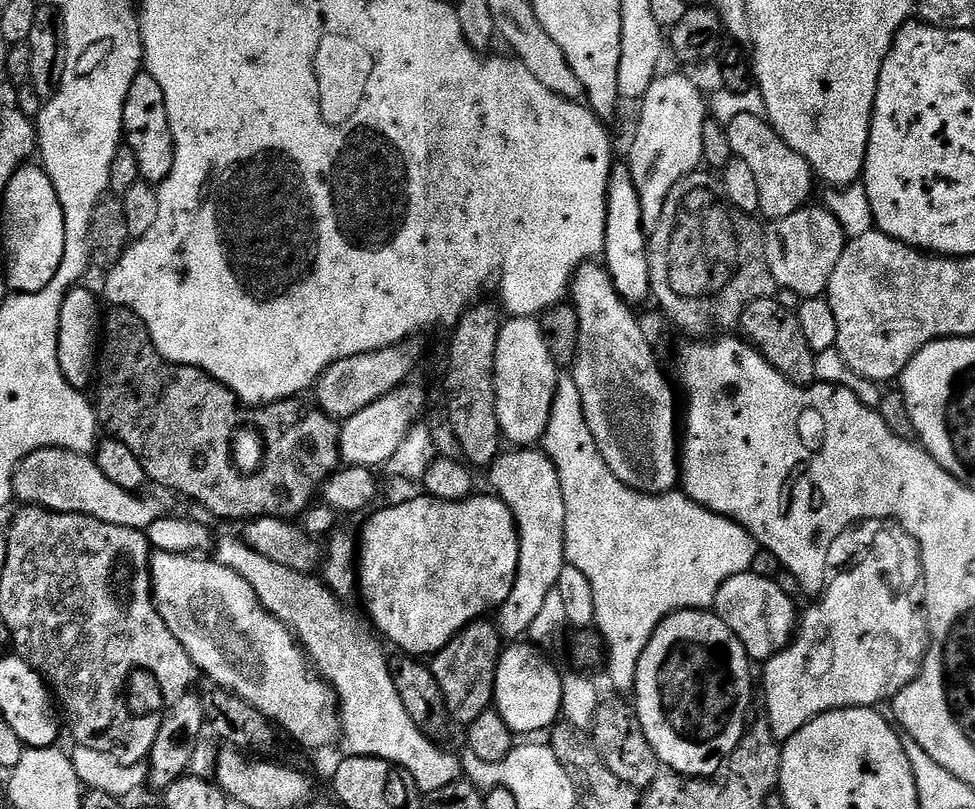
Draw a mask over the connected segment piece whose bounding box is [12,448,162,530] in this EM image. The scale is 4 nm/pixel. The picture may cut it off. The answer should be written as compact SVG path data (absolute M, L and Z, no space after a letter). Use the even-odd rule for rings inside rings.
M43 448L16 465L12 494L24 506L93 516L107 524L127 528L148 529L162 516L158 501L136 492L127 492L110 482L92 456L80 456L77 452L64 452L60 448Z

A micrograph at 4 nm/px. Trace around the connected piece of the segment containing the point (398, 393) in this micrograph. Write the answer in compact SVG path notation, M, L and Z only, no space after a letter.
M401 386L395 388L386 398L370 402L366 410L358 410L348 420L340 424L340 459L345 465L354 468L373 470L387 465L394 458L398 446L408 437L408 433L417 427L420 415L424 412L424 392L420 388Z

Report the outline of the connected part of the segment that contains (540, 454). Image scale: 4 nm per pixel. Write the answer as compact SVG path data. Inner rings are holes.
M535 447L501 451L492 467L487 469L486 476L492 483L491 491L499 496L510 510L520 535L514 590L510 590L510 598L506 598L506 602L494 616L494 623L501 637L505 641L516 642L529 635L534 618L540 613L550 590L556 588L558 578L566 566L566 505L555 462L543 450L537 450Z

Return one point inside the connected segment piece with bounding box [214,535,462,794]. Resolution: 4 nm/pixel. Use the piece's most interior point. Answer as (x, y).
(373, 722)

